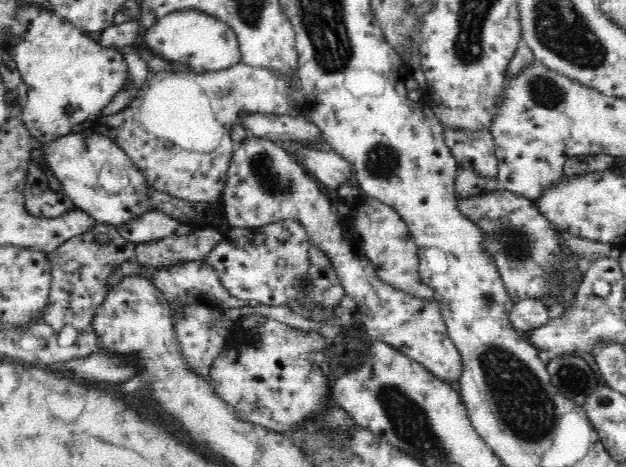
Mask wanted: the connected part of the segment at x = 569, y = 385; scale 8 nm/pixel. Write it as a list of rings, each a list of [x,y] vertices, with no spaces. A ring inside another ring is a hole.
[[[590,353],[551,356],[546,368],[551,373],[551,381],[557,390],[579,407],[584,405],[586,397],[598,386],[606,384],[595,358]]]

